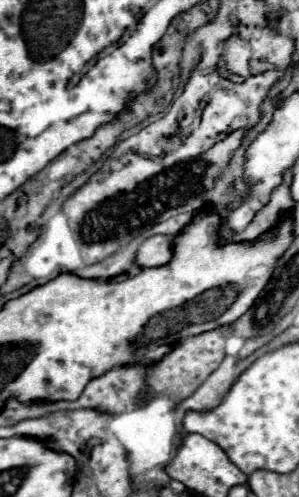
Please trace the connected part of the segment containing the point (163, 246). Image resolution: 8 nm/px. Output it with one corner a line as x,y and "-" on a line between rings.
150,236
138,250
136,256
136,264
138,266
160,266
160,264
168,264
168,260
172,260
172,240
176,240
174,236

